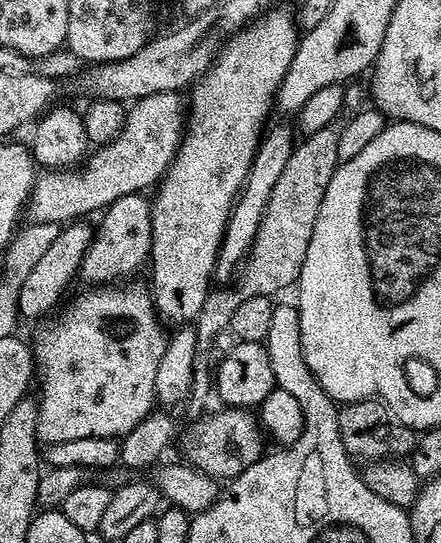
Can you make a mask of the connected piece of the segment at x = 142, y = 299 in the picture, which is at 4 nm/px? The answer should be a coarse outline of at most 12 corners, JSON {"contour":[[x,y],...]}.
{"contour":[[148,284],[81,292],[33,343],[40,444],[156,410]]}

